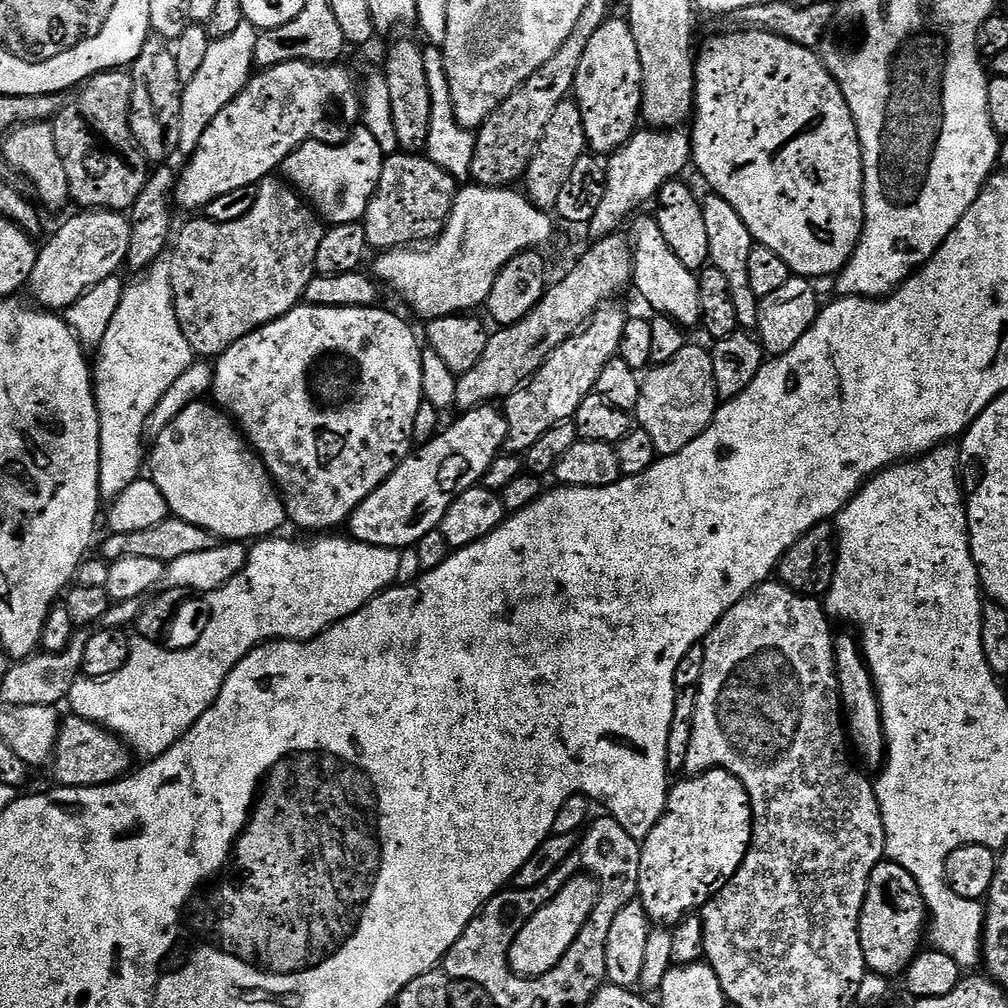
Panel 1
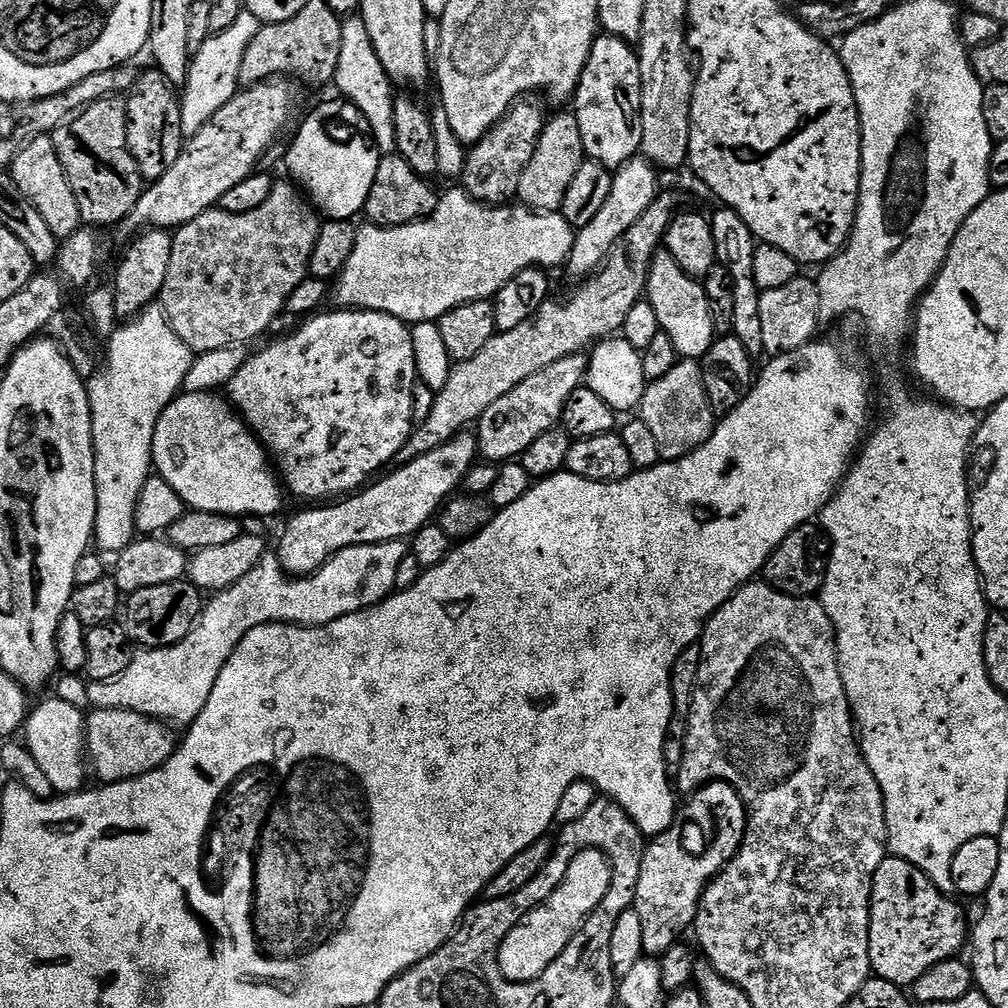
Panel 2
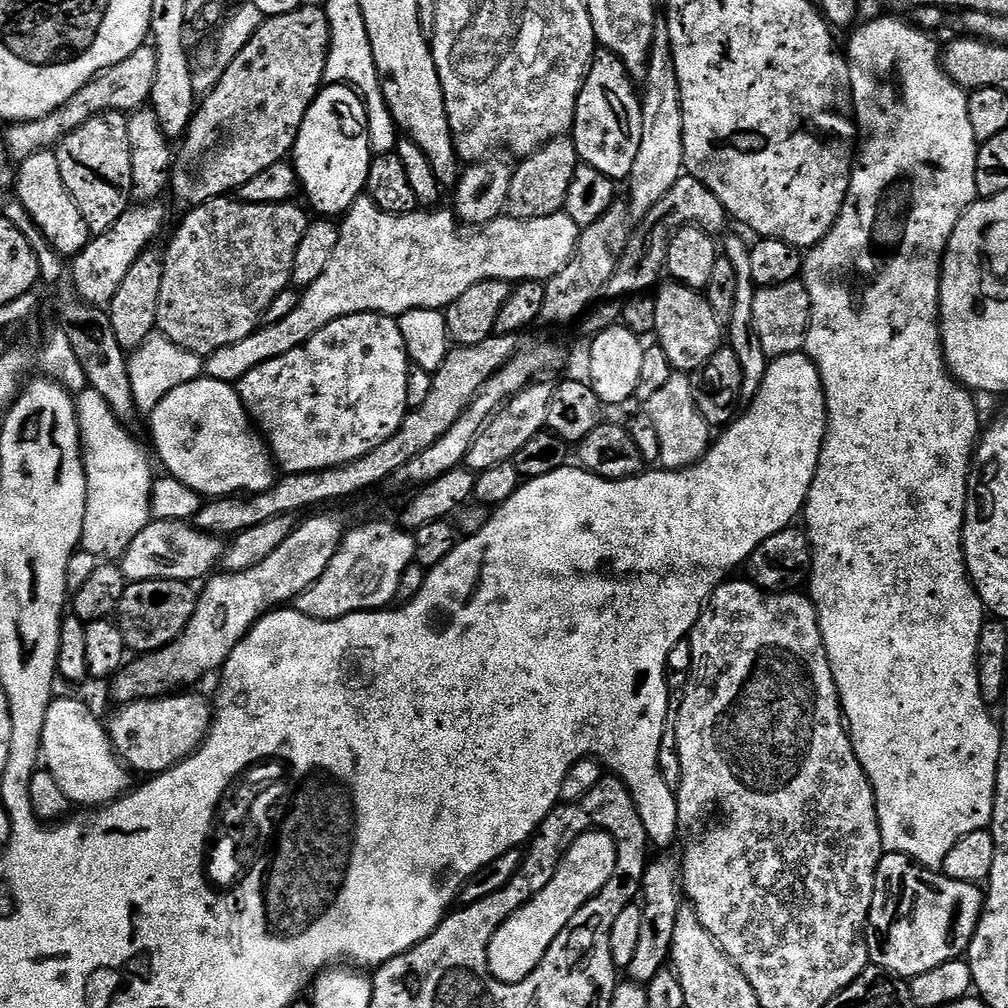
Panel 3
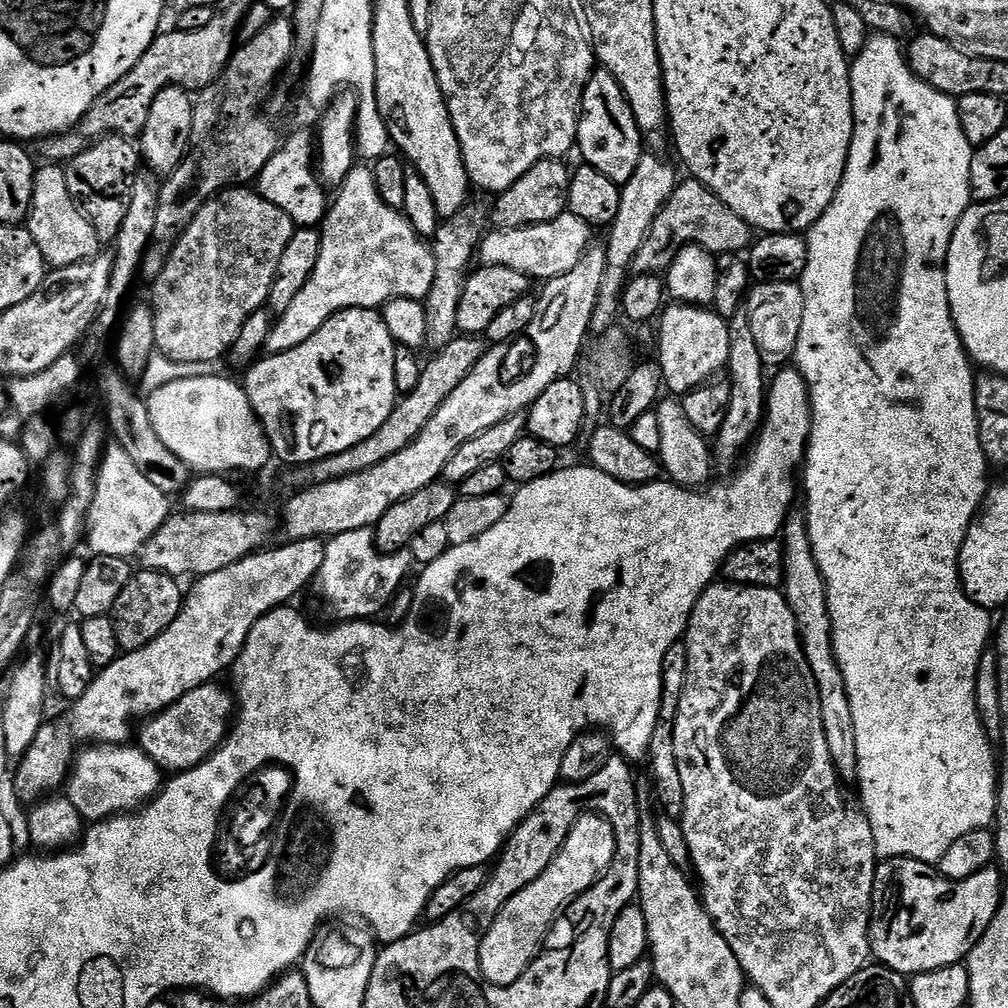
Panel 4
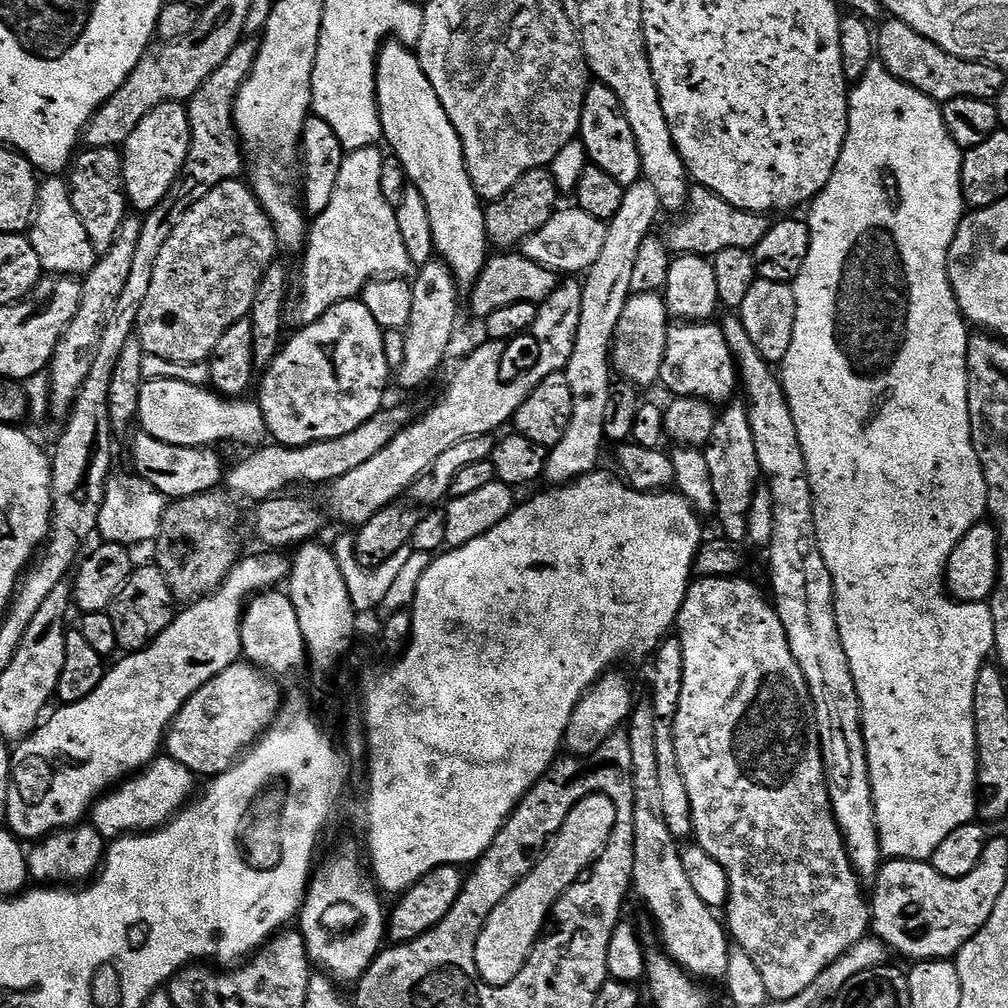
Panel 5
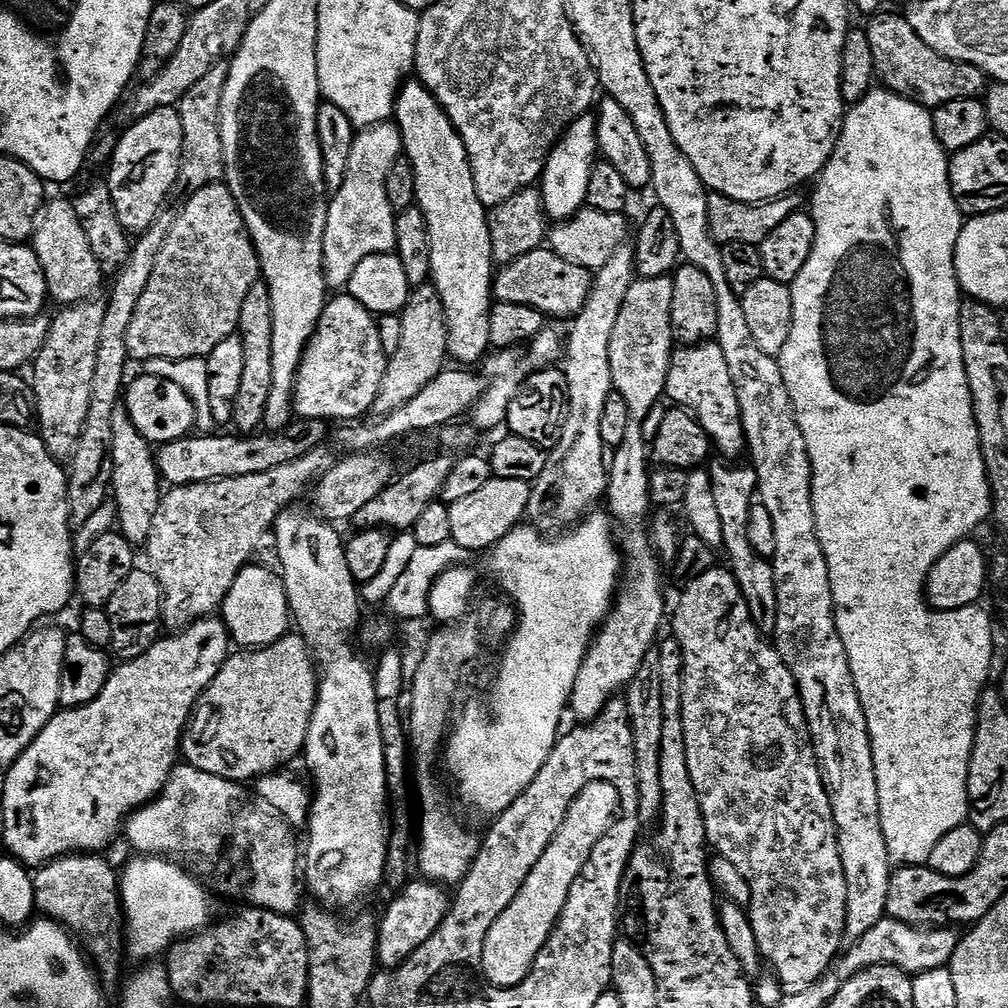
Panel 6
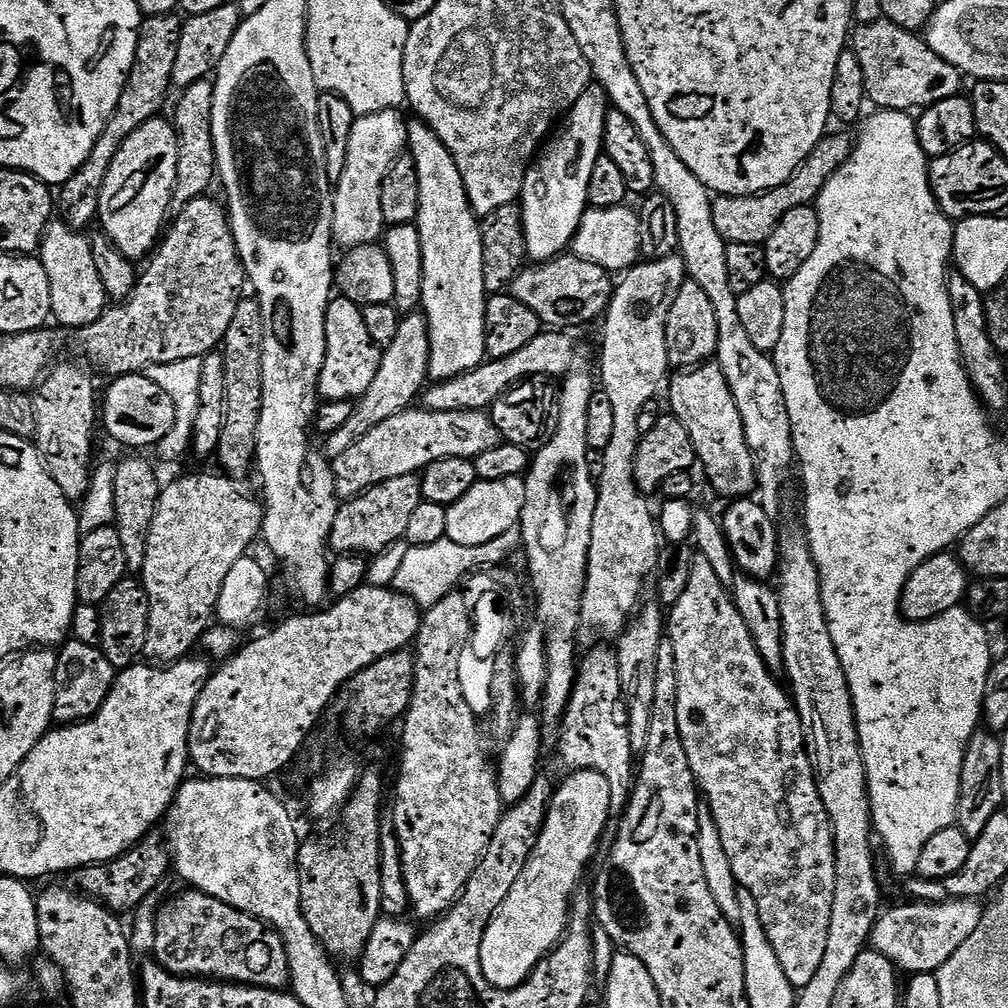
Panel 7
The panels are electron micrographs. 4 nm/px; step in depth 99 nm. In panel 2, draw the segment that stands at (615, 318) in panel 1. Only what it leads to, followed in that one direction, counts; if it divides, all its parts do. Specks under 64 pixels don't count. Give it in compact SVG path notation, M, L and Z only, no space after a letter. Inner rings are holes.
M584 354L558 358L558 362L546 366L546 370L538 370L538 374L530 374L526 382L518 382L510 394L502 394L498 402L486 406L486 414L480 416L474 428L479 459L497 466L515 461L526 446L542 438L546 430L557 427L570 394L585 383L588 359Z

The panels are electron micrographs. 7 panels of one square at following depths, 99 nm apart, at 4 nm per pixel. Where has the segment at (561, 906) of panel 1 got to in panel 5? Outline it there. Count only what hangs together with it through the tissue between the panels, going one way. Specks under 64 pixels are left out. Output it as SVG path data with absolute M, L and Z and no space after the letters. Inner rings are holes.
M587 796L574 806L574 810L570 810L562 830L548 845L546 854L541 855L534 870L530 870L526 879L510 890L506 899L488 915L486 926L476 943L476 965L481 980L496 988L504 988L518 978L545 931L544 923L549 923L552 909L570 885L599 860L615 825L616 807L608 796Z

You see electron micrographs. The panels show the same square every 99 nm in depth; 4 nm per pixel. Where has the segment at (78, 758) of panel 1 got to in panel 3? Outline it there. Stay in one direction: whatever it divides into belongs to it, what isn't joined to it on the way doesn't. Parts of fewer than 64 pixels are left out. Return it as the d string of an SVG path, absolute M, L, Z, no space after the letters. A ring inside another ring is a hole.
M165 694L159 698L134 700L125 704L112 716L112 721L107 721L106 731L112 740L112 747L116 749L117 756L133 773L148 772L159 774L170 770L176 764L181 764L187 756L193 756L200 749L201 744L212 728L214 708L200 696L180 696L184 694Z

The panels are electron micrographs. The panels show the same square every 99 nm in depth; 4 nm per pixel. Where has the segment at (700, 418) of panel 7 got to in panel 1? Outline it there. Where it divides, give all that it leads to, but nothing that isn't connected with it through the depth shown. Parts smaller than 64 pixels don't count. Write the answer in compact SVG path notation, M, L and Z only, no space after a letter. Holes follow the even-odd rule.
M655 215L640 216L636 220L634 251L632 253L632 284L640 291L640 296L653 309L653 313L669 316L675 324L681 324L685 330L692 330L700 324L702 302L698 298L697 273L686 270L682 262L670 250L662 230L656 225Z

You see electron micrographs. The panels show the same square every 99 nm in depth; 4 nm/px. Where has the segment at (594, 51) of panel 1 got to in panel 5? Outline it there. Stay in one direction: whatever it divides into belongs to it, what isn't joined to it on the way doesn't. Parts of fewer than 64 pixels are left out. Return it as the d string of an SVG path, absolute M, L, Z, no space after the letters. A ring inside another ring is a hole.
M589 83L582 106L578 139L588 152L589 161L606 170L606 174L610 174L614 182L627 186L641 179L640 155L634 130L630 130L630 122L626 122L626 114L622 110L622 102L618 102L618 94L614 94L614 90L610 90L605 84Z

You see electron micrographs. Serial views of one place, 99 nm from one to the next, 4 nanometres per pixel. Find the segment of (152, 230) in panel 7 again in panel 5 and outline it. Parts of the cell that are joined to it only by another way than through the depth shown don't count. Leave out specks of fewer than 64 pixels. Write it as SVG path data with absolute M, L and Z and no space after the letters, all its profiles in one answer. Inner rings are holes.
M180 102L160 104L146 118L142 118L142 122L138 122L134 134L130 134L122 146L124 194L137 213L154 211L172 191L174 182L184 169L191 137L188 109Z

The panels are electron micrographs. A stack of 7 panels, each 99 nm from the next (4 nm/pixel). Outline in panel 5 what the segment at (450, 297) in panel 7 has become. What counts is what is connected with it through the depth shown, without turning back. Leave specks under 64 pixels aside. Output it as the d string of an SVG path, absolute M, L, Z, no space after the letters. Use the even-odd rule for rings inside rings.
M388 42L381 47L380 59L376 61L376 101L380 107L380 121L384 131L383 139L386 141L386 144L388 140L389 146L392 147L391 151L400 159L400 165L404 167L404 173L408 175L409 185L416 188L418 194L422 194L422 199L426 201L426 210L430 213L430 226L434 229L436 256L448 265L448 268L452 271L453 278L461 289L471 289L472 285L475 284L482 274L484 263L488 261L490 255L486 222L484 221L485 205L482 203L480 195L476 193L476 187L472 185L472 179L464 161L464 147L458 138L458 130L454 130L454 122L450 122L450 114L446 114L446 110L442 110L442 102L438 102L438 94L434 94L434 86L430 86L430 78L426 78L426 70L422 70L419 55L409 45L399 42Z

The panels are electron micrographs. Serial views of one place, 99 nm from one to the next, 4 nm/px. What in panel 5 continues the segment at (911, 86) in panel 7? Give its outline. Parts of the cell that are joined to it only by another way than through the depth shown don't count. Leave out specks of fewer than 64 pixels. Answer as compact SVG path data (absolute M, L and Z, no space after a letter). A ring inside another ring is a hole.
M888 18L879 25L874 36L874 48L879 63L894 74L906 86L914 86L937 102L947 102L954 98L978 98L995 102L1006 86L1006 73L993 64L983 64L977 60L963 60L930 42L918 30L906 26L906 22ZM881 27L881 28L880 28ZM880 28L880 32L879 32Z

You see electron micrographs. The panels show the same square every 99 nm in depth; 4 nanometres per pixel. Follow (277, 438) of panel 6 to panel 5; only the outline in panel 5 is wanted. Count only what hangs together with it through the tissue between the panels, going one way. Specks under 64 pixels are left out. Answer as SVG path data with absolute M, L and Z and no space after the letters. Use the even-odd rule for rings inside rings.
M138 432L132 444L135 473L152 488L158 489L168 500L185 500L191 496L200 496L204 492L219 489L226 476L226 465L220 461L220 456L216 452L219 451L212 446L207 448L174 446L145 432Z

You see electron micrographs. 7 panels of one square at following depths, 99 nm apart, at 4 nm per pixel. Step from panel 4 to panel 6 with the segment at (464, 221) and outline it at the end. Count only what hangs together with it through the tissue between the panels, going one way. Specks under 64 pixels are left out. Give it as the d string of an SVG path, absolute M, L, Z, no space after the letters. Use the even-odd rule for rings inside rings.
M431 284L419 285L410 295L400 314L402 322L401 341L394 354L388 357L387 369L382 376L382 386L378 386L378 398L372 412L377 417L390 414L404 406L443 371L448 349L448 328L444 321L444 307L437 290Z

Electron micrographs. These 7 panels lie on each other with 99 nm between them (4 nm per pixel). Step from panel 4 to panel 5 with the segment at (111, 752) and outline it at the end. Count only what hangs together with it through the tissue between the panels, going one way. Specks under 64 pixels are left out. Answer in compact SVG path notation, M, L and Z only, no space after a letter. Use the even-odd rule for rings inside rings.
M167 754L161 755L147 768L101 796L92 806L90 823L98 830L98 834L102 834L105 842L119 840L122 836L154 832L157 828L164 827L189 803L193 795L192 787L196 783L197 777L189 768L182 766L182 762Z

